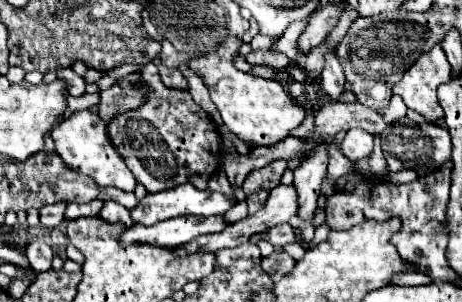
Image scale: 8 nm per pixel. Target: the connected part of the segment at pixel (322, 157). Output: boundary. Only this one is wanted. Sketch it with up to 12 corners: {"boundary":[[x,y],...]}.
{"boundary":[[321,145],[295,173],[303,221],[313,219],[319,185],[327,171]]}

